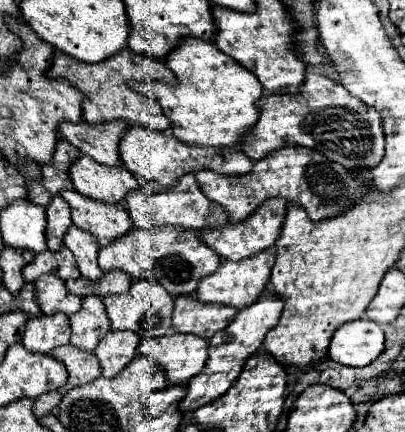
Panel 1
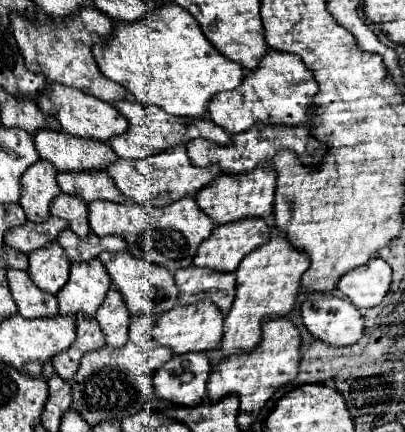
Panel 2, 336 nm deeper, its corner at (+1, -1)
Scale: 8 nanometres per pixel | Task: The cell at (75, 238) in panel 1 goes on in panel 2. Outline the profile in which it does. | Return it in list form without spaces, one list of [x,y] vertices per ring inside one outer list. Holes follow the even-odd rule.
[[[60,194],[52,206],[50,206],[50,214],[68,220],[70,230],[78,236],[78,238],[86,238],[90,234],[90,226],[88,226],[88,212],[86,212],[86,204],[80,202],[78,198],[72,198],[68,194]]]

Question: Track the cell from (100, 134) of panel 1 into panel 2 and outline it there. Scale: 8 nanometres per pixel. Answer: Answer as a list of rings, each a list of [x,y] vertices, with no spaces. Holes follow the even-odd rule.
[[[50,84],[48,90],[44,90],[40,100],[36,100],[36,102],[44,114],[54,116],[60,122],[62,130],[76,136],[76,138],[108,142],[112,136],[124,134],[124,130],[128,130],[128,122],[118,114],[118,110],[112,104],[92,98],[90,94],[84,94],[80,90],[72,90],[72,88],[60,86],[60,84]]]

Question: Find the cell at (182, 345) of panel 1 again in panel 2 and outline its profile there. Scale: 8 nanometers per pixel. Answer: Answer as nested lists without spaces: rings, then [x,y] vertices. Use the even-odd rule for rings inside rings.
[[[196,302],[192,306],[176,306],[168,314],[164,314],[156,324],[154,324],[154,338],[170,348],[174,354],[186,354],[186,352],[210,352],[218,348],[222,340],[222,322],[224,316],[212,302]]]

